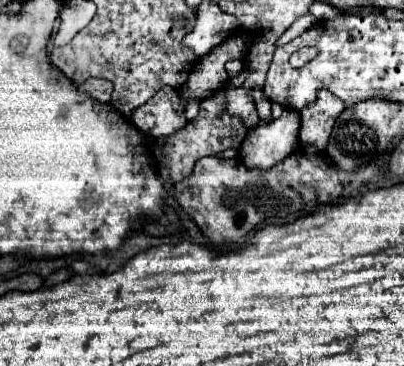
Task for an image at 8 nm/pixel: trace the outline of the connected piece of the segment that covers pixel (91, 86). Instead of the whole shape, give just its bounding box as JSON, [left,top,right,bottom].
[81,79,113,101]

